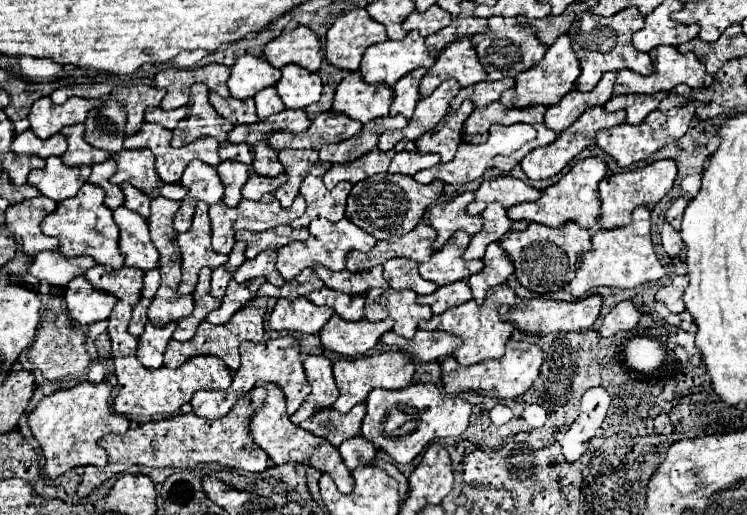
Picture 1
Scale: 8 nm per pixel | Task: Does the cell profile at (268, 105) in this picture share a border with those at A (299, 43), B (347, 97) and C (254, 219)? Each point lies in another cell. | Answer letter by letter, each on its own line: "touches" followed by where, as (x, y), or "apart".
A: apart
B: apart
C: apart

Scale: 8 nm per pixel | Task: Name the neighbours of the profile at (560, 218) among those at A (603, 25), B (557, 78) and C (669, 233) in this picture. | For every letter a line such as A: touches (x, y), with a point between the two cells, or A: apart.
A: apart
B: apart
C: apart

